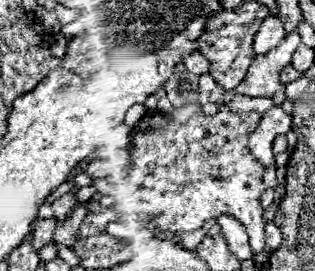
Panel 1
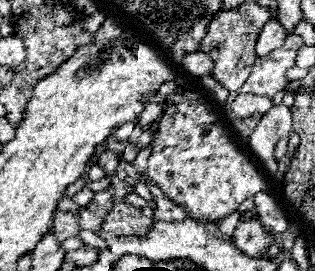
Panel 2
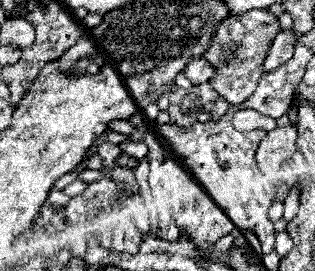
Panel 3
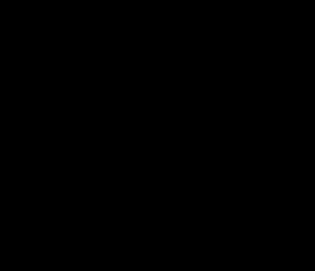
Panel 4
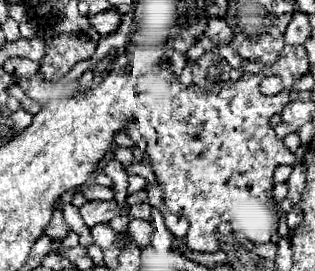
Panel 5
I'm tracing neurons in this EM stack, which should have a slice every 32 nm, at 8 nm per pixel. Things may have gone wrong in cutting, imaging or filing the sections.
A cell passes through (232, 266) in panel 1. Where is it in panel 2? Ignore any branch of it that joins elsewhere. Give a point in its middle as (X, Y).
(254, 240)

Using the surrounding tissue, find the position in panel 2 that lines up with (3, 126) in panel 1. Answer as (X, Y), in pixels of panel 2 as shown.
(24, 113)

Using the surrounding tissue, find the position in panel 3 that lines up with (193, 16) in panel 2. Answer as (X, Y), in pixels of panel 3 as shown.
(204, 24)

